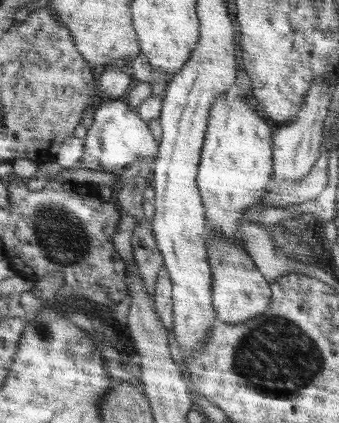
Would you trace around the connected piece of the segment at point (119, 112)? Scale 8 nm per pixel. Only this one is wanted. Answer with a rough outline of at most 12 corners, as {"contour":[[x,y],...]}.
{"contour":[[99,98],[83,142],[99,169],[153,161],[159,142],[124,101]]}

